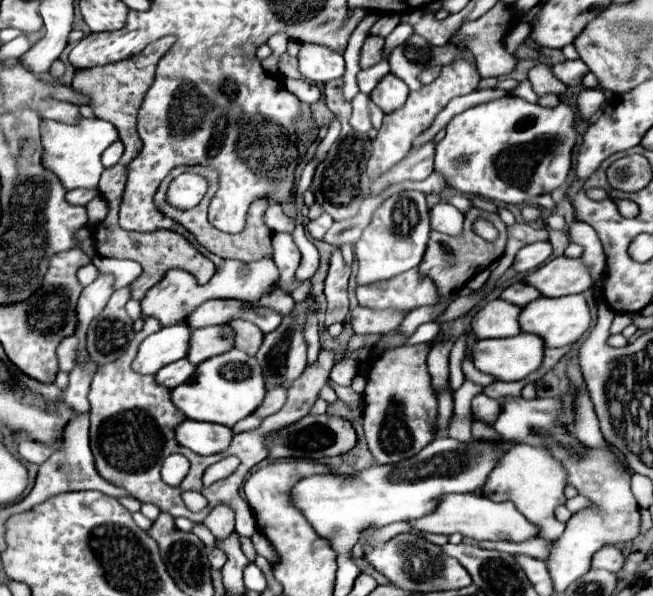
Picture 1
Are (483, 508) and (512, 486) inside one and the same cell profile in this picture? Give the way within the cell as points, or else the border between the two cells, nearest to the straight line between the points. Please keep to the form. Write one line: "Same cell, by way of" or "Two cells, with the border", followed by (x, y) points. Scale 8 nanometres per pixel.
Two cells, with the border (480, 493), (495, 502), (506, 502), (509, 500), (514, 502), (518, 511), (521, 511), (522, 515), (526, 516), (526, 519), (537, 524), (541, 533)

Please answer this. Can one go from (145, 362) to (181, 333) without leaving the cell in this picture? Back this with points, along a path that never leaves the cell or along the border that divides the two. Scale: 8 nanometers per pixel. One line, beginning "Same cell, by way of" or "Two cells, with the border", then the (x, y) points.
Same cell, by way of (160, 345)

